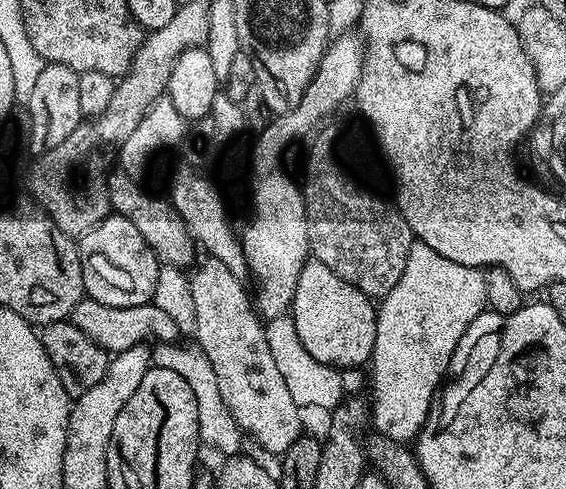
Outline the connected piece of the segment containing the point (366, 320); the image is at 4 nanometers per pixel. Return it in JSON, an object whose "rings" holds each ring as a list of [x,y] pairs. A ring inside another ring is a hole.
{"rings":[[[315,258],[306,259],[299,273],[291,316],[303,348],[315,361],[344,369],[360,368],[372,360],[377,328],[374,300],[355,289],[355,285],[347,285],[343,277],[331,273],[327,265]]]}

